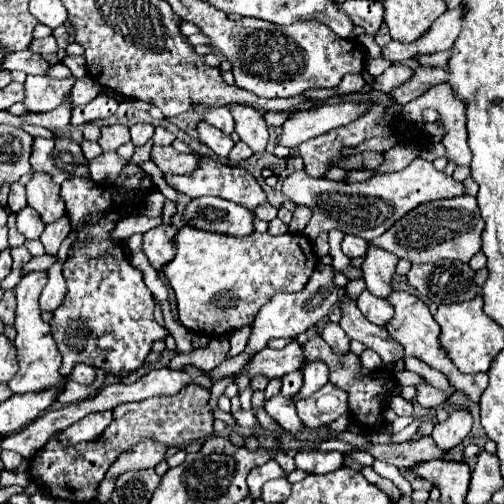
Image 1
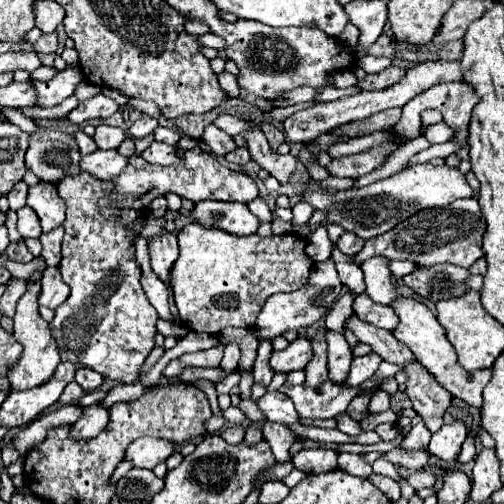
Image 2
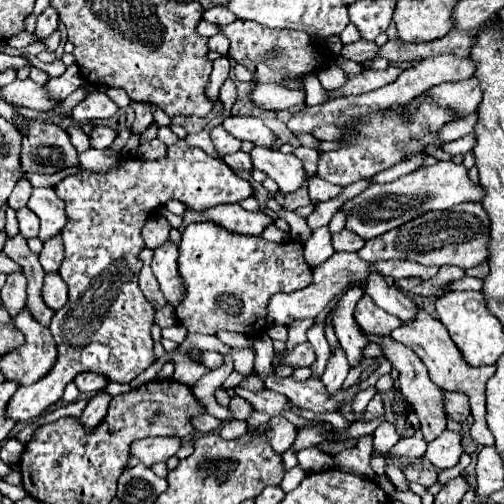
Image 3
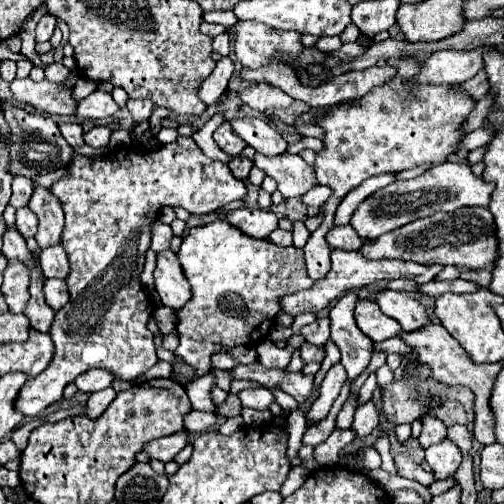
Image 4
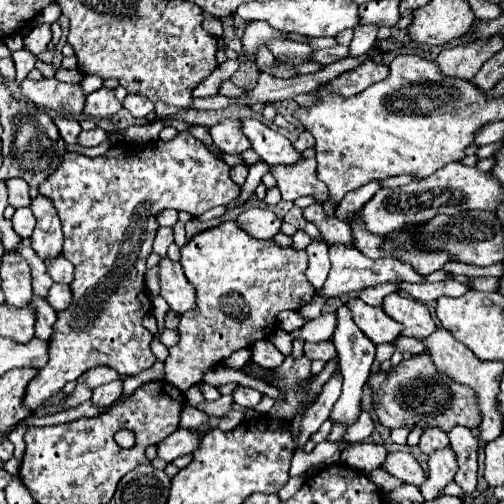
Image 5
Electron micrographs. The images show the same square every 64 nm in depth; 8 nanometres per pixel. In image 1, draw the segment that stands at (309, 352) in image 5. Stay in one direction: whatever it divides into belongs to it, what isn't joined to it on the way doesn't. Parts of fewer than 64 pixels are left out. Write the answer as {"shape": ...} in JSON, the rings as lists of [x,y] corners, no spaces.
{"shape":[[[292,340],[282,350],[264,348],[264,350],[256,352],[252,356],[252,360],[248,362],[248,374],[250,374],[250,378],[254,378],[258,374],[262,374],[266,378],[282,378],[284,374],[302,368],[302,364],[304,364],[302,346]]]}

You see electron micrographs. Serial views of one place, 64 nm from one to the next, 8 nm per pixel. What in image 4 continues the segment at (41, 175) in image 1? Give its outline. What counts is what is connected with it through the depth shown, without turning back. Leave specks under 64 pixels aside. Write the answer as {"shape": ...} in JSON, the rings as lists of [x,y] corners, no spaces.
{"shape":[[[36,188],[28,208],[38,216],[38,234],[34,238],[38,240],[40,248],[58,244],[64,228],[64,212],[60,208],[60,200],[56,200],[48,188]]]}

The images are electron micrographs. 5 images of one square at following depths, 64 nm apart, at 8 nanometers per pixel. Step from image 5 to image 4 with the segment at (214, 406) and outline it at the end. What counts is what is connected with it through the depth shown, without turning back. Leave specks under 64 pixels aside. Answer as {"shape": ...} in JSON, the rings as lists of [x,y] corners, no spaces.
{"shape":[[[230,394],[230,396],[226,398],[226,402],[218,406],[218,414],[220,414],[220,416],[226,416],[226,418],[240,416],[240,414],[242,414],[242,406],[240,406],[238,400],[240,400],[240,398],[238,398],[236,394]]]}

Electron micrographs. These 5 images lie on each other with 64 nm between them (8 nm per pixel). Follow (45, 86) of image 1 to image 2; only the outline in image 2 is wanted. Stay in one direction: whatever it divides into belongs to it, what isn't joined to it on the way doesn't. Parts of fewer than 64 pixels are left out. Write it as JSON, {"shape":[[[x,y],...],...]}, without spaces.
{"shape":[[[74,68],[62,70],[56,78],[42,82],[42,80],[32,80],[32,88],[36,90],[36,106],[56,106],[68,96],[72,96],[76,84],[82,80],[82,72]]]}

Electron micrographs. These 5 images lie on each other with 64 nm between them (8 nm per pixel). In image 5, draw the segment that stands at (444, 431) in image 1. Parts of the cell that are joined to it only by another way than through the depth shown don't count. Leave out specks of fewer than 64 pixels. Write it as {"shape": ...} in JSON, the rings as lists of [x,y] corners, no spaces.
{"shape":[[[452,446],[442,448],[440,452],[432,452],[428,456],[428,480],[420,486],[420,492],[424,496],[424,500],[434,500],[436,496],[440,496],[440,490],[454,480],[454,474],[458,470],[458,458],[452,450]]]}

